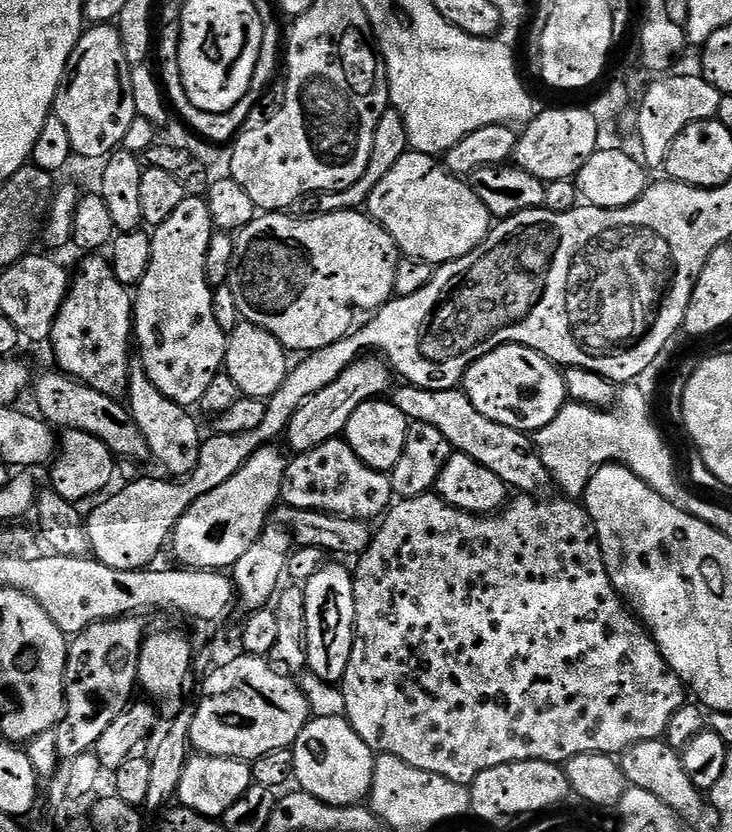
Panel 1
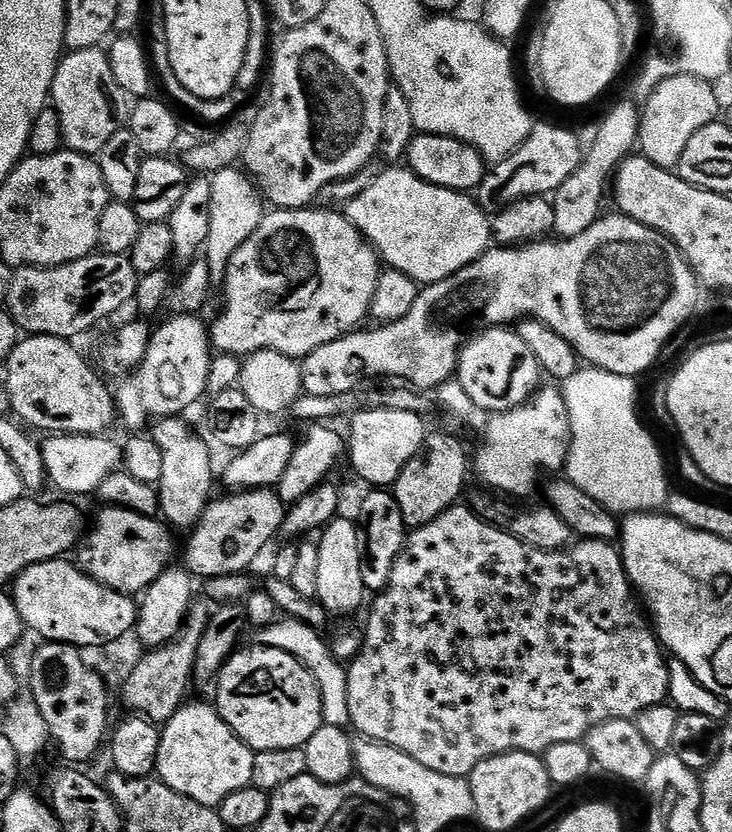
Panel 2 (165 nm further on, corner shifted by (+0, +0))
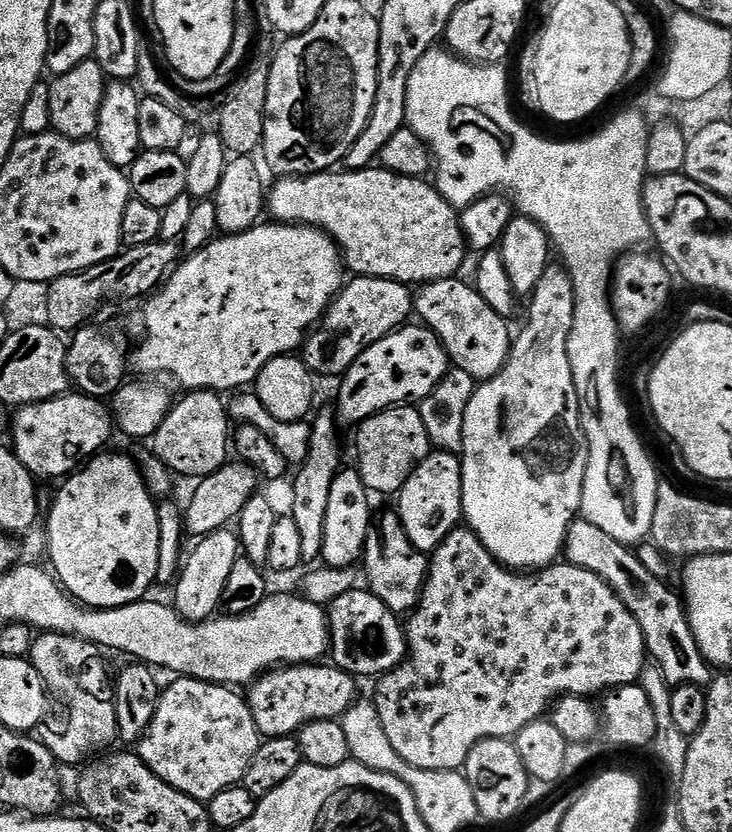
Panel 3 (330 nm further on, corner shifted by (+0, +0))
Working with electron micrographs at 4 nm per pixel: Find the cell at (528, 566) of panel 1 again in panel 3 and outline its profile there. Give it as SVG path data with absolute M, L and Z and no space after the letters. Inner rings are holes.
M467 526L455 528L439 544L436 551L431 553L428 579L424 581L424 592L420 595L420 603L407 617L406 635L410 658L405 659L404 663L398 665L392 672L385 672L379 677L377 684L380 685L376 688L374 703L378 710L378 718L382 718L382 730L386 730L386 738L390 738L394 750L398 750L398 754L402 754L402 758L406 758L410 766L418 766L422 770L454 772L463 769L466 758L474 750L474 746L478 746L483 740L515 738L522 729L541 719L553 705L563 700L565 696L593 698L592 696L598 695L599 697L601 694L607 694L627 684L635 684L641 679L650 660L648 647L642 634L642 626L638 626L634 614L630 614L622 598L598 574L590 570L582 570L567 562L549 564L548 567L533 571L531 574L524 570L506 568L492 557L490 550Z

